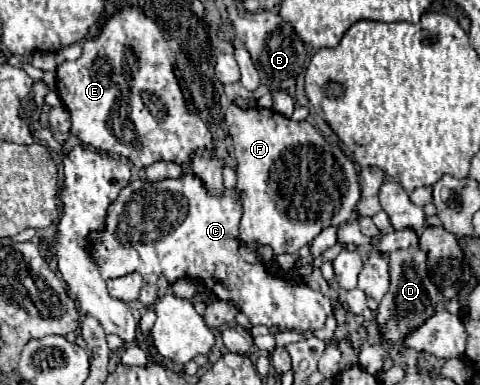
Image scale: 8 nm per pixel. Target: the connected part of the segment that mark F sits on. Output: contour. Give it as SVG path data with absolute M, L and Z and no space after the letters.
M230 104L226 114L224 114L225 125L228 126L228 132L234 140L234 154L236 154L236 162L238 162L238 190L240 190L240 196L242 196L242 208L244 208L244 214L242 214L242 222L240 222L240 238L244 242L260 242L260 244L268 244L272 246L274 254L294 254L298 252L302 246L310 244L324 228L328 226L340 226L344 224L352 212L356 210L356 204L360 200L360 184L358 184L358 172L354 168L354 162L350 158L346 158L342 154L342 150L338 148L338 152L334 150L334 146L330 146L322 134L310 126L306 120L302 122L294 122L274 110L266 110L266 108L238 108L236 104Z

